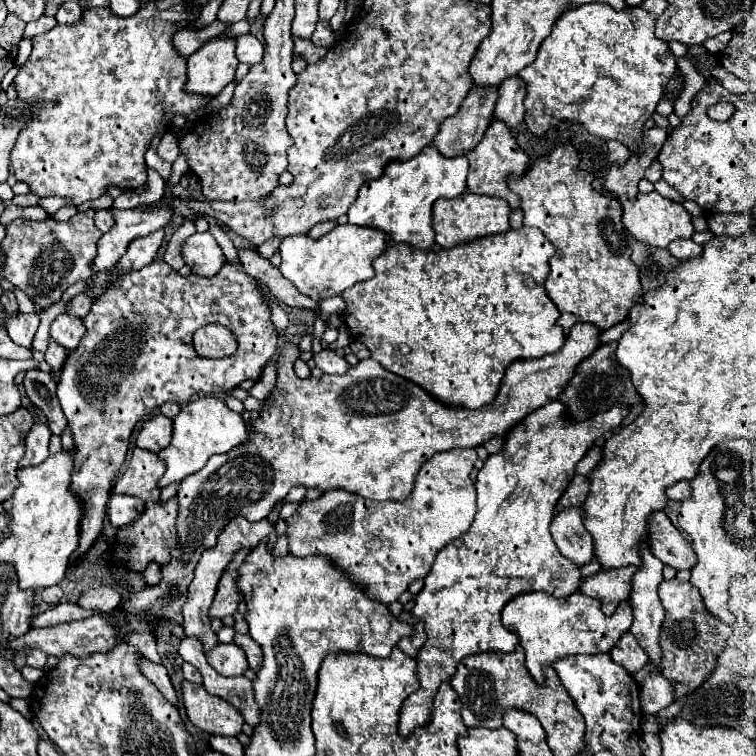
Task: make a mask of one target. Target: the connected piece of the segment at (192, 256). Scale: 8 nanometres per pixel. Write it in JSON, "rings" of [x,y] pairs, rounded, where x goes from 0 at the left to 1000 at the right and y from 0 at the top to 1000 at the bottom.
{"rings":[[[275,306],[251,311],[241,321],[238,335],[254,361],[265,366],[283,366],[283,361],[296,351],[296,335]]]}

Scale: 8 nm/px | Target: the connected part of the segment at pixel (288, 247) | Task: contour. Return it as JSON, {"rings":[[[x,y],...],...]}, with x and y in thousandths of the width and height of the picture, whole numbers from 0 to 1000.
{"rings":[[[447,298],[442,306],[423,316],[407,311],[386,311],[370,321],[370,361],[389,374],[389,380],[413,393],[415,398],[451,390],[474,372],[495,366],[492,345],[505,337],[511,327],[511,311],[487,300]]]}

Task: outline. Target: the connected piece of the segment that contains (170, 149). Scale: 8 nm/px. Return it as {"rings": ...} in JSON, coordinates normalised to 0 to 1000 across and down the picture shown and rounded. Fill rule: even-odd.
{"rings":[[[225,173],[217,176],[217,181],[214,181],[212,192],[209,192],[209,202],[212,202],[214,213],[225,213],[225,216],[233,213],[233,205],[238,205],[235,189],[233,189],[233,187],[235,187],[235,184],[233,184]]]}

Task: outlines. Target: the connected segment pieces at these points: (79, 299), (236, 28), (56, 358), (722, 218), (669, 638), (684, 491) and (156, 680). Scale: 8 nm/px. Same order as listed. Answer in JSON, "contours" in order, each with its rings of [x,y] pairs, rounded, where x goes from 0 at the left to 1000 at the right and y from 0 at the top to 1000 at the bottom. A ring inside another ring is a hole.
{"contours":[[[[101,390],[101,393],[95,393],[93,396],[93,401],[87,403],[87,414],[93,414],[93,417],[98,417],[98,419],[114,419],[114,414],[119,411],[119,393],[116,390]]],[[[325,25],[316,28],[313,30],[307,32],[300,40],[298,40],[292,46],[303,48],[303,49],[315,49],[317,46],[325,45],[331,42],[332,32]]],[[[66,451],[63,464],[61,464],[61,480],[69,485],[69,493],[77,493],[82,488],[87,472],[90,472],[87,462],[82,462],[79,456],[74,456],[71,451]]],[[[952,282],[952,284],[942,284],[937,290],[937,300],[944,311],[960,311],[960,313],[979,313],[979,311],[989,311],[992,308],[992,290],[987,284],[979,282]]],[[[897,766],[876,769],[870,776],[870,790],[881,806],[873,848],[873,856],[878,861],[876,885],[878,896],[894,903],[894,925],[899,925],[923,911],[929,901],[942,893],[947,869],[958,861],[960,845],[968,840],[968,829],[955,827],[944,813],[934,808],[929,790],[915,771],[902,771]]],[[[902,636],[902,639],[894,639],[892,644],[886,644],[884,647],[884,652],[889,649],[889,655],[884,655],[889,663],[902,663],[902,660],[907,660],[907,657],[913,657],[913,652],[915,652],[915,644],[913,644],[913,636]]],[[[188,869],[185,877],[183,877],[183,882],[185,882],[185,890],[188,890],[196,901],[201,901],[201,903],[206,906],[206,911],[209,911],[225,930],[233,930],[233,927],[235,927],[233,914],[230,914],[230,909],[228,909],[228,901],[225,901],[222,888],[220,888],[217,880],[201,877],[201,874],[196,874],[193,869]]]]}

